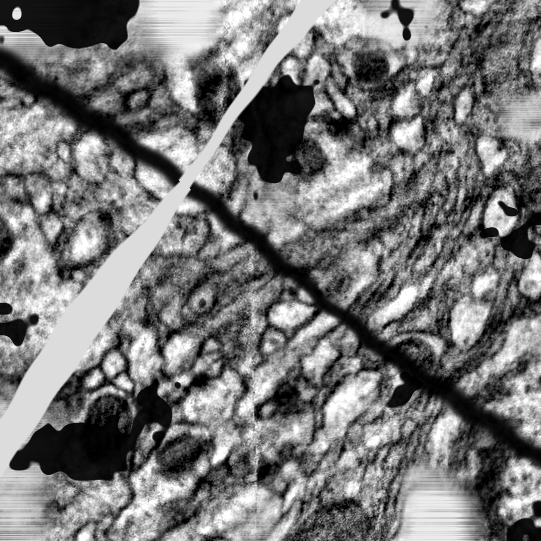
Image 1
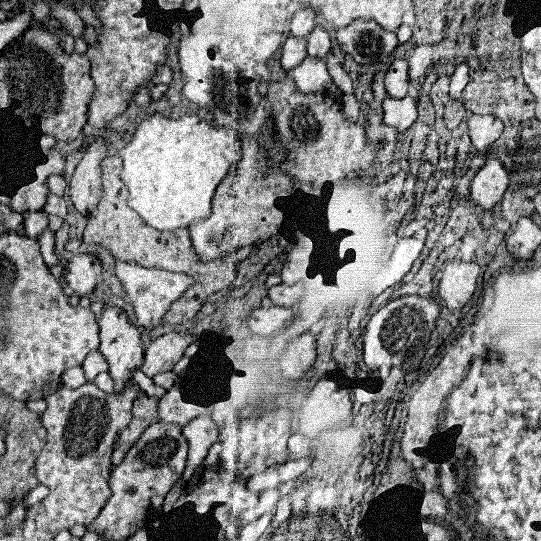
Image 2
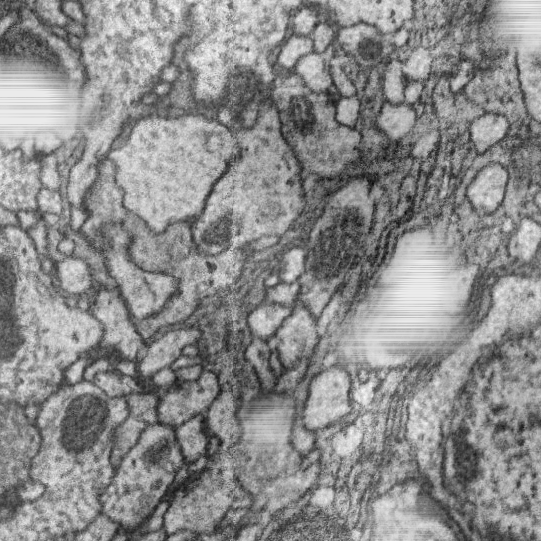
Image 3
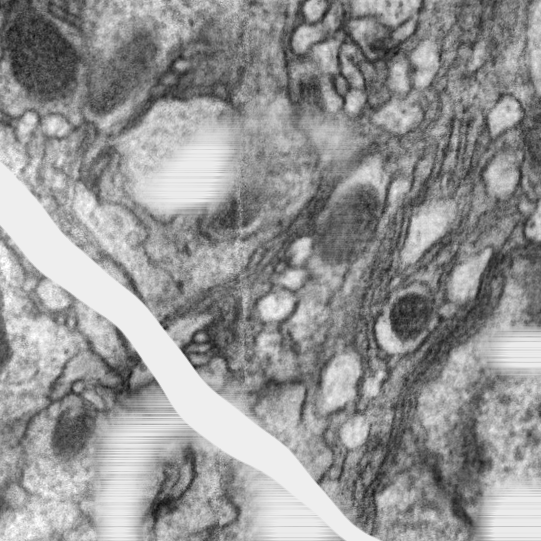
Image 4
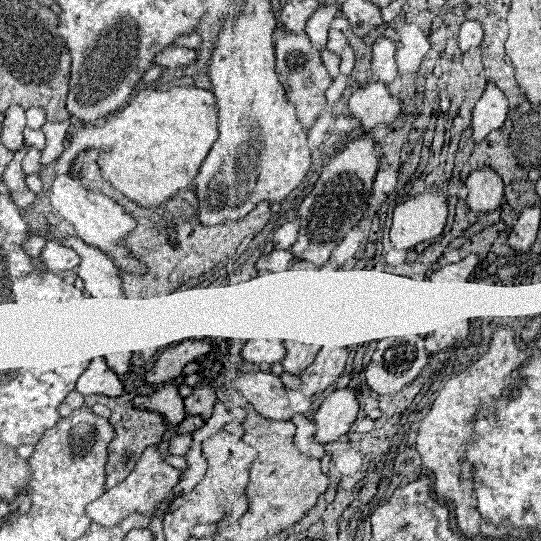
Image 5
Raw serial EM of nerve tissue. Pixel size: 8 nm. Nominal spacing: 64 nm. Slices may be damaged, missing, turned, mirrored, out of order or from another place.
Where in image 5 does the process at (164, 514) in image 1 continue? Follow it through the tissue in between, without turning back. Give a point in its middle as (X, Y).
(152, 479)

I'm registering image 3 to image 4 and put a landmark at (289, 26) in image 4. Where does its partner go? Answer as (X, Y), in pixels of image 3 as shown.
(278, 40)

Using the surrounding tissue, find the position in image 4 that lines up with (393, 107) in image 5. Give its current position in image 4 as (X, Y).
(406, 122)

